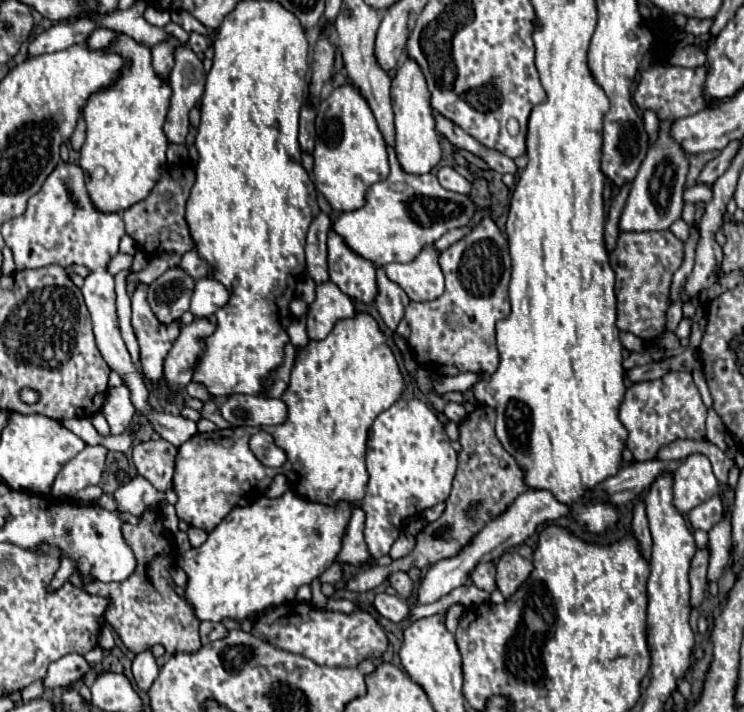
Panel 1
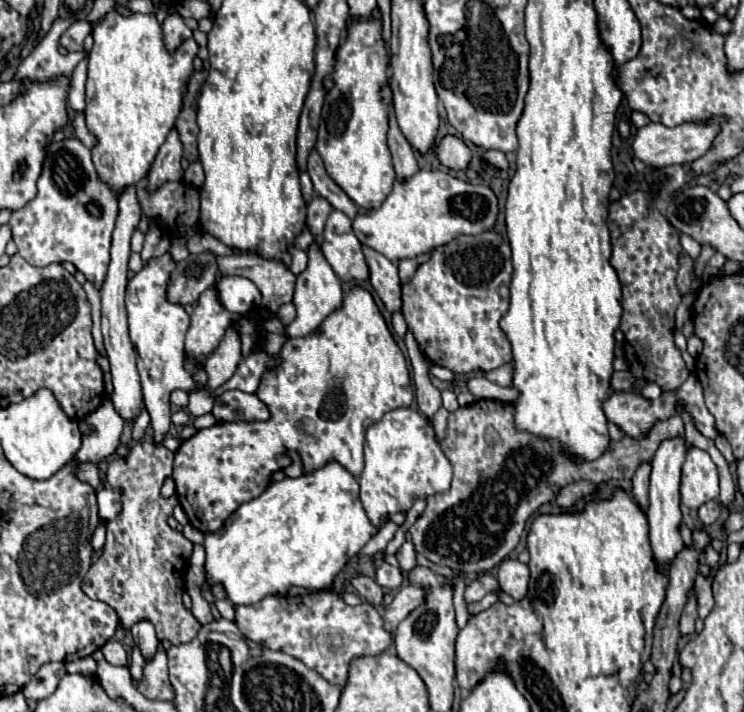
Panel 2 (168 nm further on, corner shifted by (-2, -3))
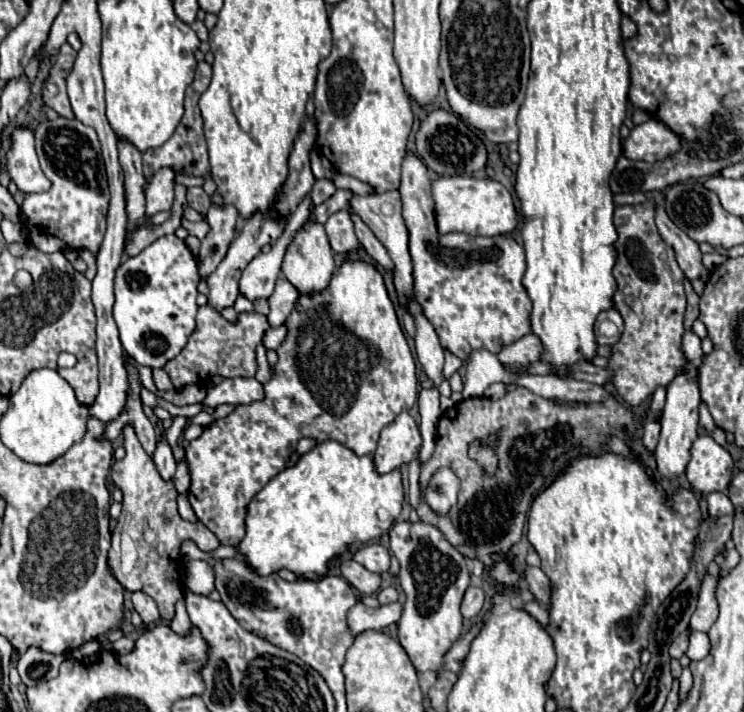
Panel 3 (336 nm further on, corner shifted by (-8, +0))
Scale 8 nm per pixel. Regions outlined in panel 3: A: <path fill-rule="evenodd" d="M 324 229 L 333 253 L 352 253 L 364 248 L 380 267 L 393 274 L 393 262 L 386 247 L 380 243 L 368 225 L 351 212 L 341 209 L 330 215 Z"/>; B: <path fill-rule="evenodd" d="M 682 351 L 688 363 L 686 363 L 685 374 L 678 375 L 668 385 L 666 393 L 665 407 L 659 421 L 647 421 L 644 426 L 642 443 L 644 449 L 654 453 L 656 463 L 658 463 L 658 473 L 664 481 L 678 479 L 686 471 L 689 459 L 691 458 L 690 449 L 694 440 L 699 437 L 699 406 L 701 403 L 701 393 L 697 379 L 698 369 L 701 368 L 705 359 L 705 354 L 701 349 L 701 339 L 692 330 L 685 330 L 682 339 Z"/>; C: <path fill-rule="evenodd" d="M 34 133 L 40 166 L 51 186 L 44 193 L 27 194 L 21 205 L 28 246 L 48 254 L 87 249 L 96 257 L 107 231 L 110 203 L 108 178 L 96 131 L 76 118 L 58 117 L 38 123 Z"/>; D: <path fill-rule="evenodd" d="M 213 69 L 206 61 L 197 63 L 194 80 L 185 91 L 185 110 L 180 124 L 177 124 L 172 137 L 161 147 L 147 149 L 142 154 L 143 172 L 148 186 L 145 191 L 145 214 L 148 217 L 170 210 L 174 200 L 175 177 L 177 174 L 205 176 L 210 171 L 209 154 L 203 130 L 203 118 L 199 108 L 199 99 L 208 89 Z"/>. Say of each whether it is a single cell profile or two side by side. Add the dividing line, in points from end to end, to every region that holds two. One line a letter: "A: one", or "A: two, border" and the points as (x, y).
A: two, border (351, 212), (350, 216), (353, 222), (355, 237), (363, 247)
B: two, border (659, 421), (660, 429), (654, 452)
C: one
D: two, border (176, 174), (169, 166), (162, 166), (147, 180)

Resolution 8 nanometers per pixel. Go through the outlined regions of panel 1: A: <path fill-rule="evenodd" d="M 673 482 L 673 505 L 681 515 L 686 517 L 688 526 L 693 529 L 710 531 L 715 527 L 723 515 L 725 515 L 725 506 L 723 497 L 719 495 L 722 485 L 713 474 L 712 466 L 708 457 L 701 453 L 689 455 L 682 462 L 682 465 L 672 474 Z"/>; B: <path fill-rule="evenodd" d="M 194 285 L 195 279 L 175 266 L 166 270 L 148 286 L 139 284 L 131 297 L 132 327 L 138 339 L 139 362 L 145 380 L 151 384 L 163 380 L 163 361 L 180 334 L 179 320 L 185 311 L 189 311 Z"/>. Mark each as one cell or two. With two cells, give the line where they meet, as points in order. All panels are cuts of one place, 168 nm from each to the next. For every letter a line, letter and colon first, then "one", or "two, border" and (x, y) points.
A: two, border (718, 494), (712, 494), (694, 506), (686, 516)
B: two, border (147, 286), (147, 305), (154, 316), (165, 325), (169, 325), (176, 320), (178, 321)

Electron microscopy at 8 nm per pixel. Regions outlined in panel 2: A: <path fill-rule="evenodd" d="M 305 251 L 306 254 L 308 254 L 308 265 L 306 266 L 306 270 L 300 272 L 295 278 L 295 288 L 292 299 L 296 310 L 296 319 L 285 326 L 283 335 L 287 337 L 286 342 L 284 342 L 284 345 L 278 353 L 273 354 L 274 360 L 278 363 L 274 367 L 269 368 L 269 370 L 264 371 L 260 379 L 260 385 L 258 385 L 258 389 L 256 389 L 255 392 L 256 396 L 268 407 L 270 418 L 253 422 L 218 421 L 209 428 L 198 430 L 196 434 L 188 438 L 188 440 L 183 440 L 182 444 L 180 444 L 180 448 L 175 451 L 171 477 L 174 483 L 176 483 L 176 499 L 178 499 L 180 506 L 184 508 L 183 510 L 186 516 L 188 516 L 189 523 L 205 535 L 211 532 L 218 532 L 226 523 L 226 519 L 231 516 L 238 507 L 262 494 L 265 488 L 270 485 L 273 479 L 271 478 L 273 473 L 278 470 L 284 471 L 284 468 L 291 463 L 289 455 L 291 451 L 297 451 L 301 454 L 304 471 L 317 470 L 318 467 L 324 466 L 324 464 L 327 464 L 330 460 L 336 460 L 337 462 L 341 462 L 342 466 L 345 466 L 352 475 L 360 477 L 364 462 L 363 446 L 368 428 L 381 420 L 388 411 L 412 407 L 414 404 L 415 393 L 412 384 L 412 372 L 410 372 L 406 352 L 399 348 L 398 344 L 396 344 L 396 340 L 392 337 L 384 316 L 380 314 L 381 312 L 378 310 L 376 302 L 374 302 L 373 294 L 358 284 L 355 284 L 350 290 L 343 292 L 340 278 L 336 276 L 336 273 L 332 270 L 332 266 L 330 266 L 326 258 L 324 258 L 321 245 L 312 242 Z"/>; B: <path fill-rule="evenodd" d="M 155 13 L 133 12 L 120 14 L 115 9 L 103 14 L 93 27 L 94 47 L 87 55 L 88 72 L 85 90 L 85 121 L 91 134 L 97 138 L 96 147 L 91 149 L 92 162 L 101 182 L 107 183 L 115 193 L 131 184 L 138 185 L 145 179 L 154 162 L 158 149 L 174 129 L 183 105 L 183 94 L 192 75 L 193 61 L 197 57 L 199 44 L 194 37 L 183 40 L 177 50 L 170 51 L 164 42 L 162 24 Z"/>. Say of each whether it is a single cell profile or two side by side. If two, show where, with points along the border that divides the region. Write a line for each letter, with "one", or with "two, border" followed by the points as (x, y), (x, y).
A: two, border (343, 292), (340, 305), (315, 329), (310, 330), (306, 334), (287, 338)
B: one

